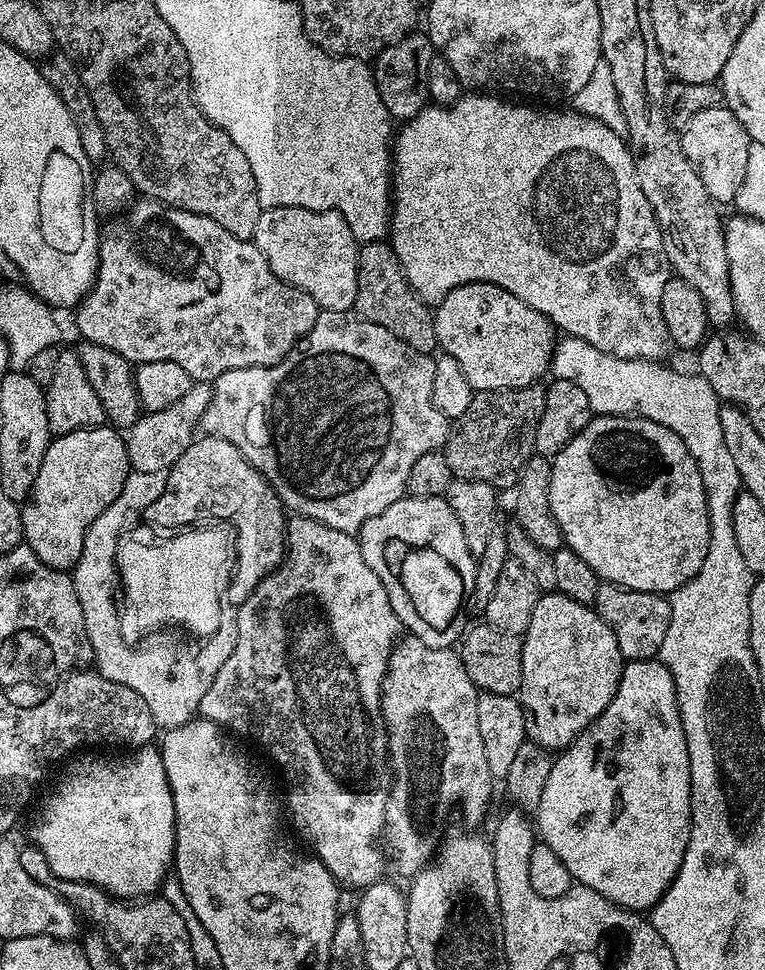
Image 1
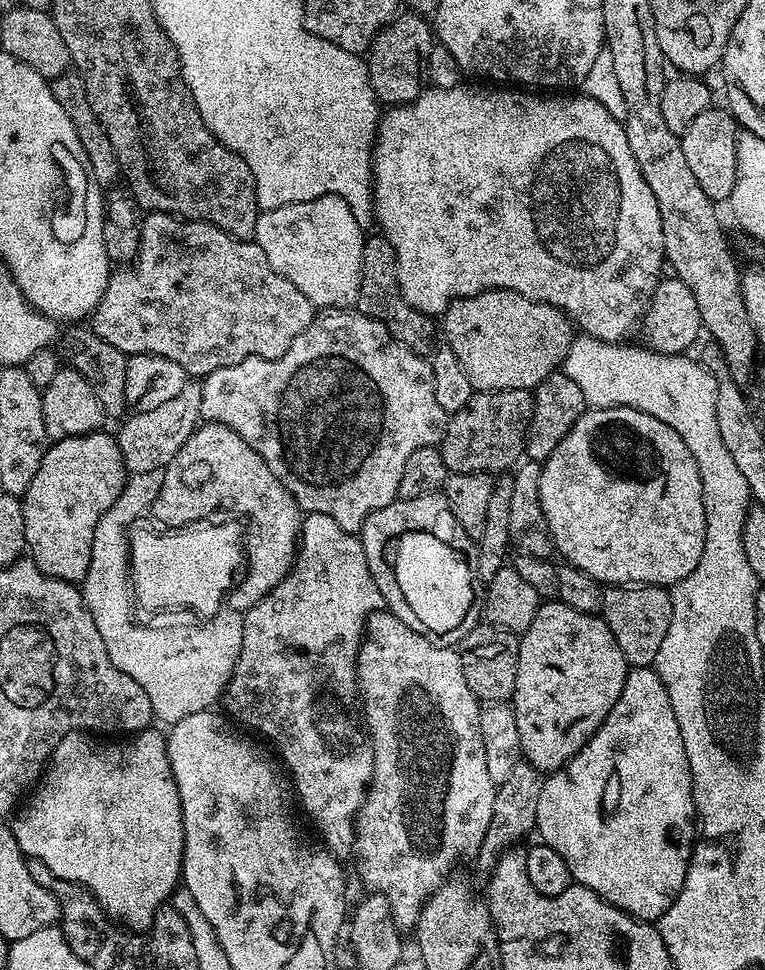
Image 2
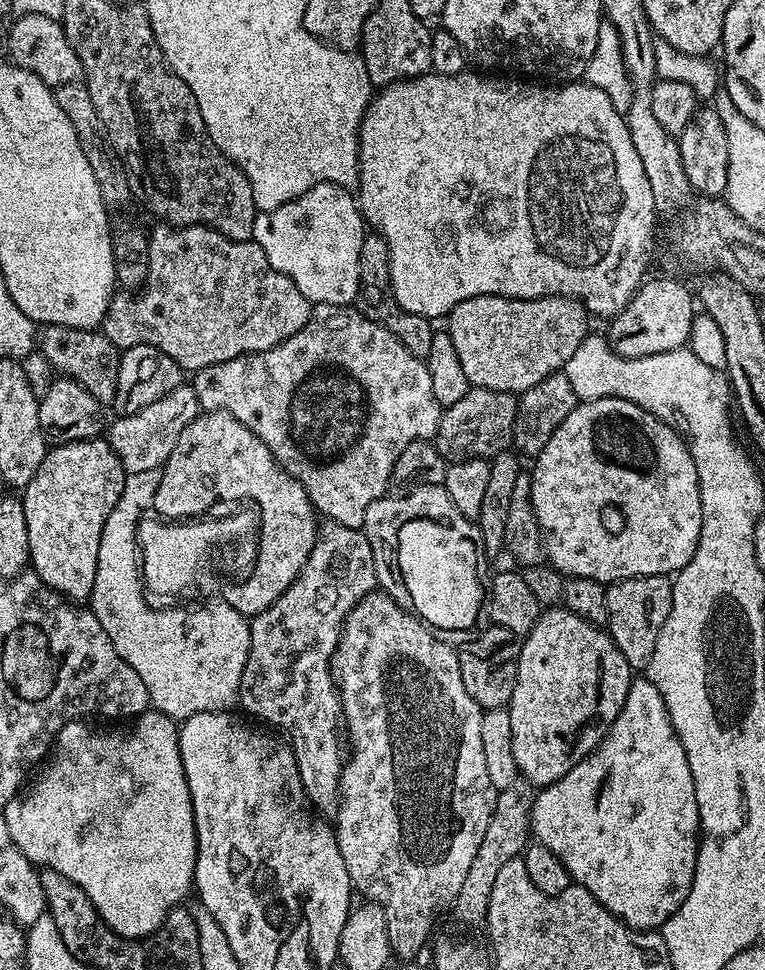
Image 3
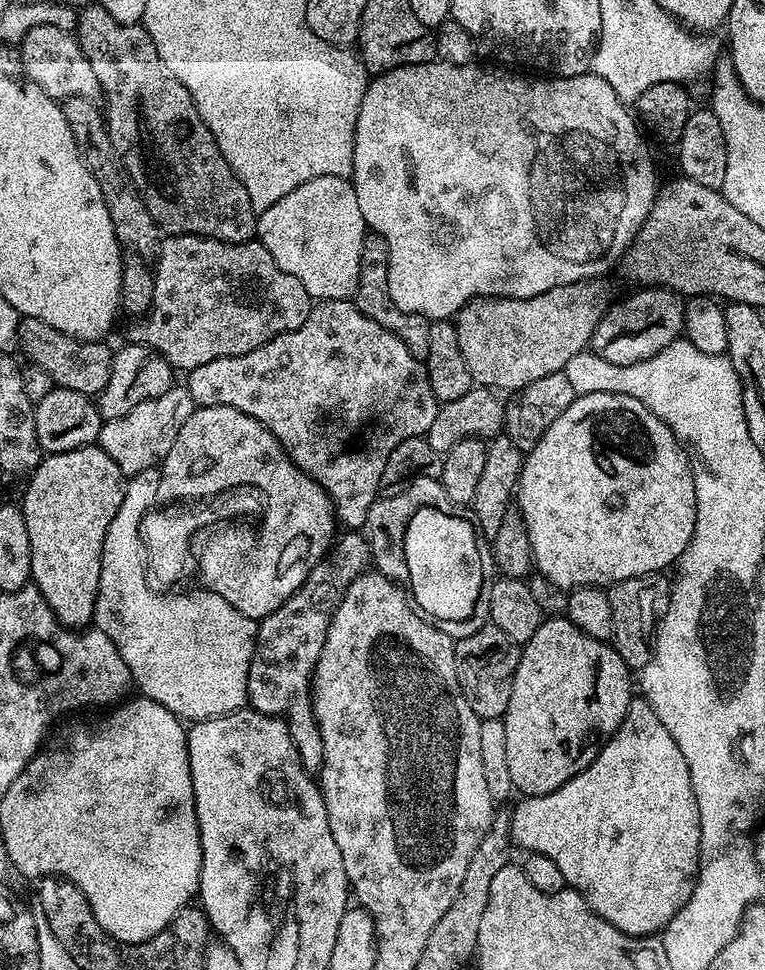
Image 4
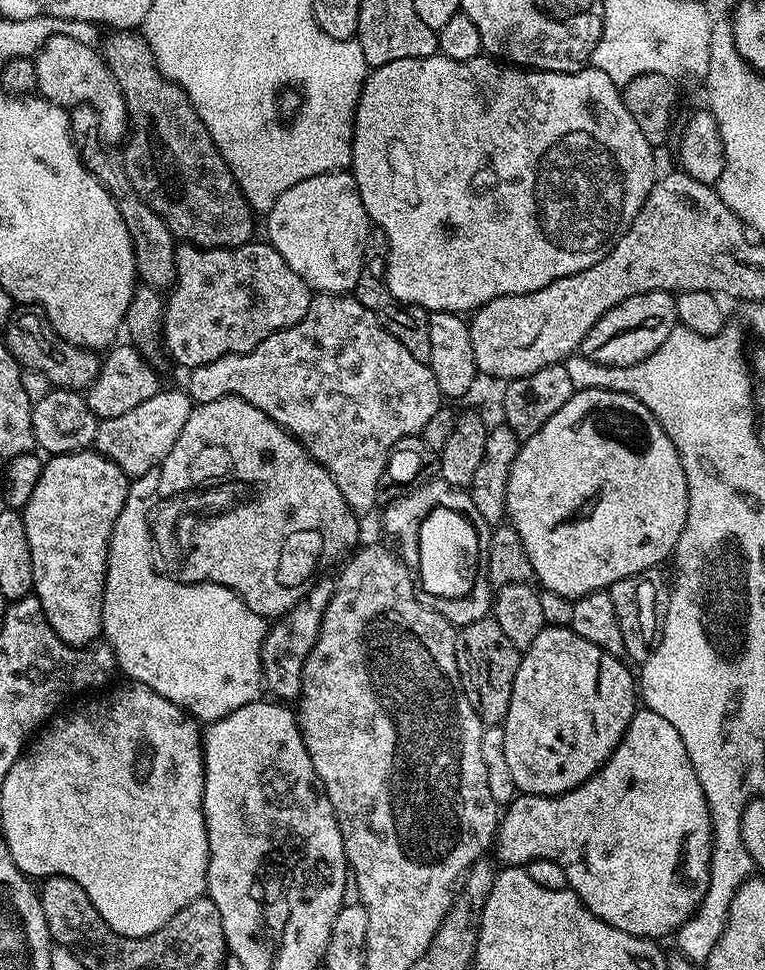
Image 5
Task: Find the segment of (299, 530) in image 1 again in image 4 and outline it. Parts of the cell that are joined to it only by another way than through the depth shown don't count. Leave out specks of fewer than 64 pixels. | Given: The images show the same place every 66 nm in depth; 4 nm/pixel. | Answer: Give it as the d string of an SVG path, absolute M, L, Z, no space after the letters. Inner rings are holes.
M356 530L343 534L335 537L328 553L310 570L299 590L286 598L278 610L259 621L248 675L248 704L257 712L279 716L288 723L304 767L313 774L319 773L324 762L324 747L312 709L312 675L322 654L334 610L342 602L348 587L370 568L369 541Z

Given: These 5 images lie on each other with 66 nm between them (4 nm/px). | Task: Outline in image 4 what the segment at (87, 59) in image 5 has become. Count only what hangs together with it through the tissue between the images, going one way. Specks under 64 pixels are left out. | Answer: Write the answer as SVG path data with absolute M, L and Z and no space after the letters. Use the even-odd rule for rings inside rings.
M34 26L19 42L23 75L27 83L38 86L51 100L62 102L67 96L81 96L87 100L101 95L98 74L82 54L73 33L58 30L58 26Z

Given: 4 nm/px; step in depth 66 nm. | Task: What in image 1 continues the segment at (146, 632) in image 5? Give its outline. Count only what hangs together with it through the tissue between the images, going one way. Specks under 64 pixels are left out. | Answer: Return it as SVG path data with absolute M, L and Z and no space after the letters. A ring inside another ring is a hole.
M168 470L129 471L122 494L118 494L118 498L114 498L114 502L110 502L98 518L94 518L90 530L86 530L80 557L70 572L78 602L82 606L82 618L86 622L96 671L107 680L128 686L140 694L146 700L146 706L150 706L150 714L160 730L182 726L197 715L202 694L206 694L210 682L214 682L214 674L222 670L222 662L230 658L230 650L234 650L236 641L236 621L231 615L224 614L220 618L220 629L193 652L188 648L131 648L127 644L129 641L122 631L122 616L117 601L116 604L112 601L112 595L118 592L116 540L129 527L128 519L136 511L137 515L148 508L150 502L157 500L158 494L166 490L167 481Z

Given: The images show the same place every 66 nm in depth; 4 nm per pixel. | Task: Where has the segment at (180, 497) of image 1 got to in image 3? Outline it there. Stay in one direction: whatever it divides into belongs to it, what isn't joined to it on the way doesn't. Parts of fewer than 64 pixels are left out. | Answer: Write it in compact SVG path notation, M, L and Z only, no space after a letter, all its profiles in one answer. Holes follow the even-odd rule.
M201 411L190 426L182 430L178 446L174 446L170 458L164 463L162 482L158 482L158 494L154 494L151 511L157 517L164 513L164 503L173 495L172 484L192 498L199 497L205 490L213 492L215 488L219 492L229 491L233 487L232 460L236 460L240 467L239 492L244 496L256 496L256 500L264 504L264 552L260 552L260 568L256 568L256 576L246 584L246 606L242 604L240 611L251 618L269 608L296 581L302 566L306 566L306 558L310 558L310 550L314 550L318 531L318 513L306 490L280 467L266 442L228 412ZM212 479L217 480L217 487L210 483Z

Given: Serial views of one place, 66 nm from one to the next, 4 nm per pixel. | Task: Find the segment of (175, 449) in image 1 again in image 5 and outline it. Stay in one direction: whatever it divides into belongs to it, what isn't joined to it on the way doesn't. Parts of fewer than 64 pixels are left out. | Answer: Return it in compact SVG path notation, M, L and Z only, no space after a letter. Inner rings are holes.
M162 390L154 394L154 398L134 406L134 410L118 414L118 418L99 421L96 425L95 451L117 464L129 478L146 474L152 468L159 468L166 454L170 454L174 442L178 442L178 434L182 434L182 426L186 426L186 418L190 418L193 407L187 391Z

